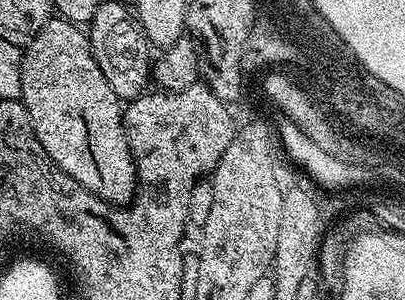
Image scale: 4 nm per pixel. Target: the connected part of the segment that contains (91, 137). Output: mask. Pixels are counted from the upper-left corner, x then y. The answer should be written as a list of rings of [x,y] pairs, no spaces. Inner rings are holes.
[[[51,18],[42,25],[39,32],[27,42],[26,47],[23,49],[20,73],[22,74],[22,90],[20,91],[19,101],[24,105],[26,114],[30,118],[30,126],[34,130],[38,142],[42,142],[48,157],[66,174],[70,174],[70,178],[74,178],[74,182],[78,182],[86,190],[93,192],[96,199],[102,200],[106,204],[115,204],[117,206],[131,204],[133,196],[136,195],[136,163],[132,160],[132,151],[128,145],[128,135],[124,129],[122,101],[115,96],[114,90],[107,82],[105,75],[102,74],[102,70],[99,69],[98,62],[95,61],[94,54],[91,52],[91,42],[88,40],[87,35],[77,25],[68,20]]]

